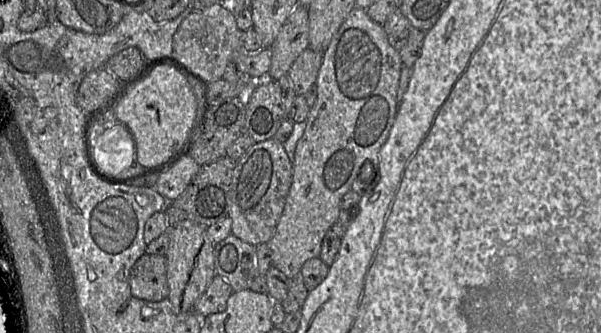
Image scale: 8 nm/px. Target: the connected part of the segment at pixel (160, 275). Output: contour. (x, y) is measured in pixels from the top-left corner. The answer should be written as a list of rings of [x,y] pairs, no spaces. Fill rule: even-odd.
[[[144,253],[130,270],[129,284],[132,294],[140,299],[161,301],[168,298],[166,257]]]

